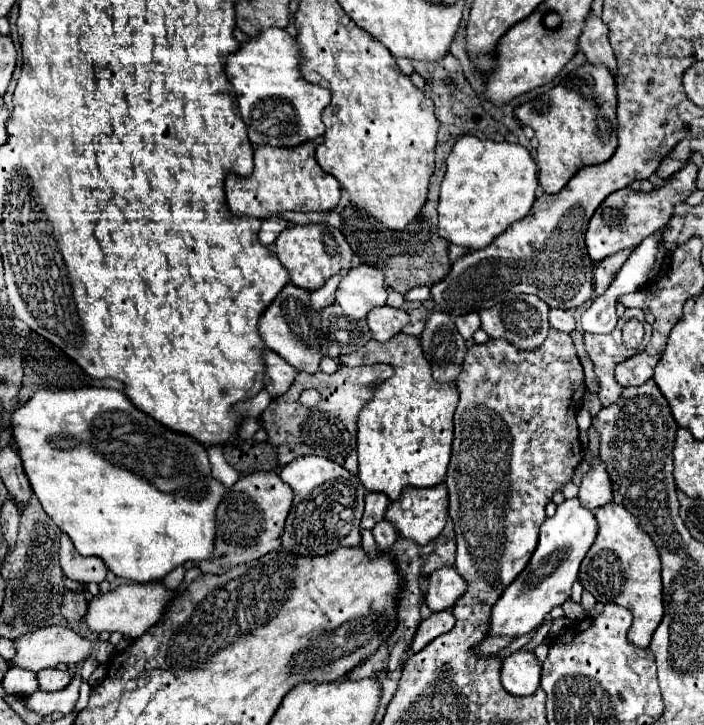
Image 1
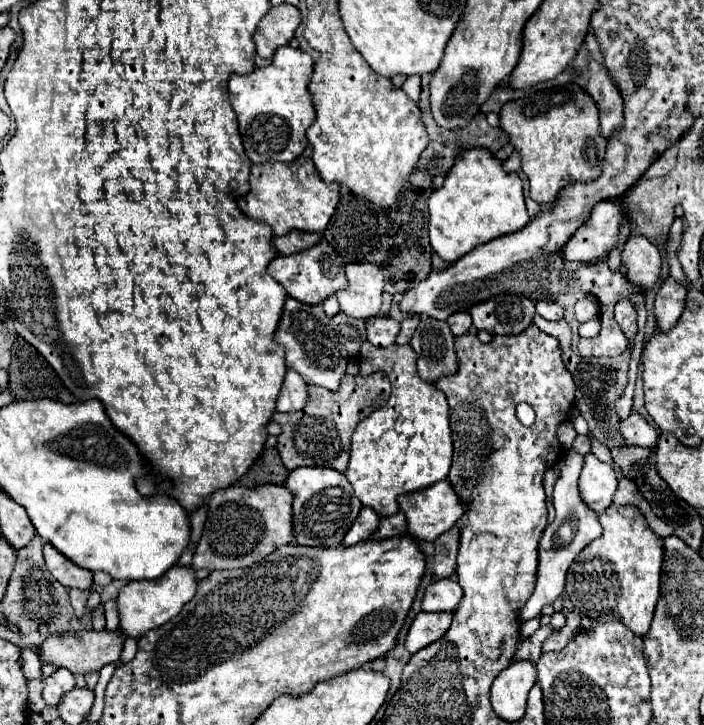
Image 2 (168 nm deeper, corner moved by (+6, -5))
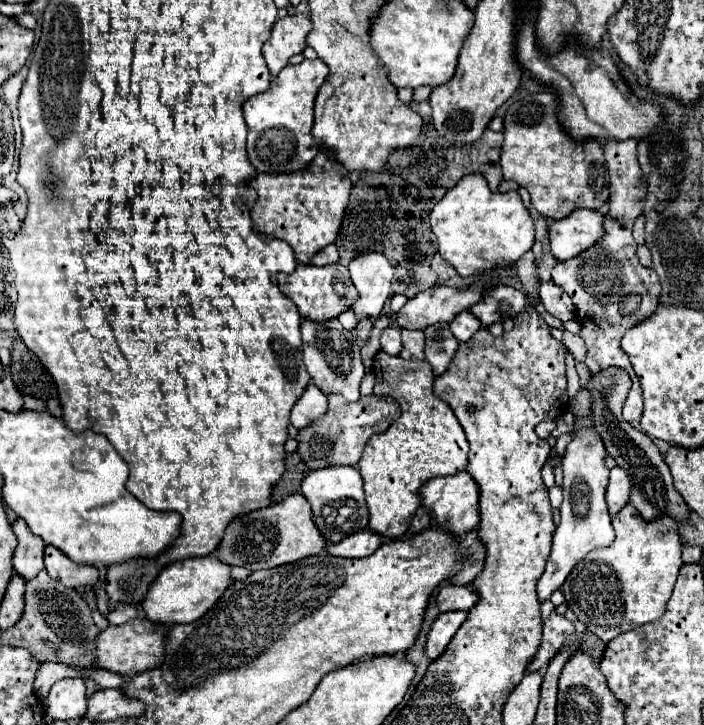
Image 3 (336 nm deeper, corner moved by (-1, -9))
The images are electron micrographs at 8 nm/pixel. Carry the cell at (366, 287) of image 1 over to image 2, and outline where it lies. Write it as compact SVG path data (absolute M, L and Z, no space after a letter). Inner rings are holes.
M348 264L348 288L336 292L340 310L352 318L368 320L380 312L384 278L374 264Z

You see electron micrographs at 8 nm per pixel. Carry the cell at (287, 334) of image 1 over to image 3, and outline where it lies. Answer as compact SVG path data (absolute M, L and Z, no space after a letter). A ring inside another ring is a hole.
M311 320L301 322L301 334L303 334L303 362L311 374L311 382L329 394L341 394L349 402L359 400L359 384L363 378L363 362L359 354L359 344L355 342L355 352L351 352L351 332L343 330L339 320L327 320L323 324L315 324ZM355 372L355 376L351 376Z

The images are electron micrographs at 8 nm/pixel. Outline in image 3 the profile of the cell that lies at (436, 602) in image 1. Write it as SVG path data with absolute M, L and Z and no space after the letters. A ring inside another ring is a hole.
M445 584L437 594L437 606L441 612L471 610L477 604L477 592L471 586Z

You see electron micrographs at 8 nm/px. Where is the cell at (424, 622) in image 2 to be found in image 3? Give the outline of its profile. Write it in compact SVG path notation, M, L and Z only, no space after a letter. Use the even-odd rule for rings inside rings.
M445 612L433 622L433 628L427 638L427 648L425 648L431 660L439 658L445 652L447 644L451 642L455 632L461 628L465 618L467 618L467 612Z

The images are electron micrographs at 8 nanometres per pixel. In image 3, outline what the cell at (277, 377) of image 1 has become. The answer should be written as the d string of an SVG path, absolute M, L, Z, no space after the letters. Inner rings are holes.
M309 384L291 412L291 424L297 430L307 428L315 420L319 420L325 412L327 412L327 396L319 388L315 388L315 384Z

